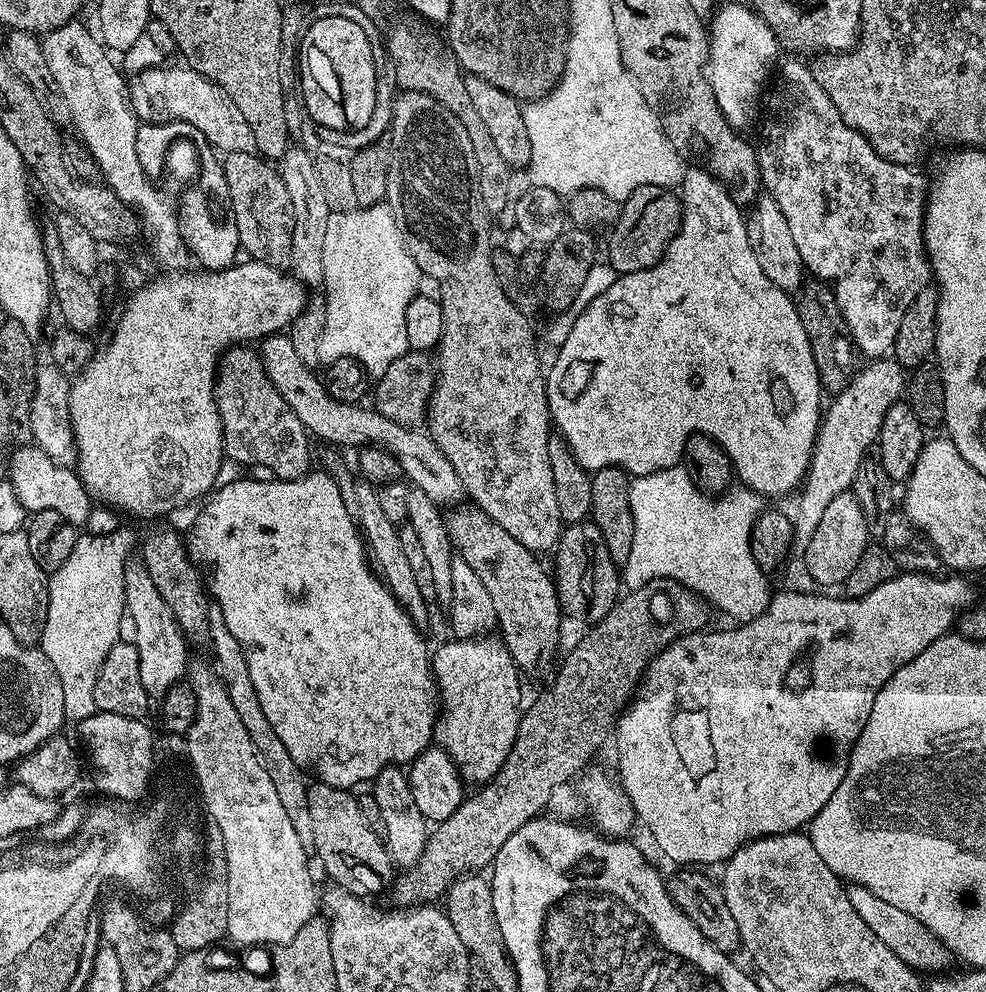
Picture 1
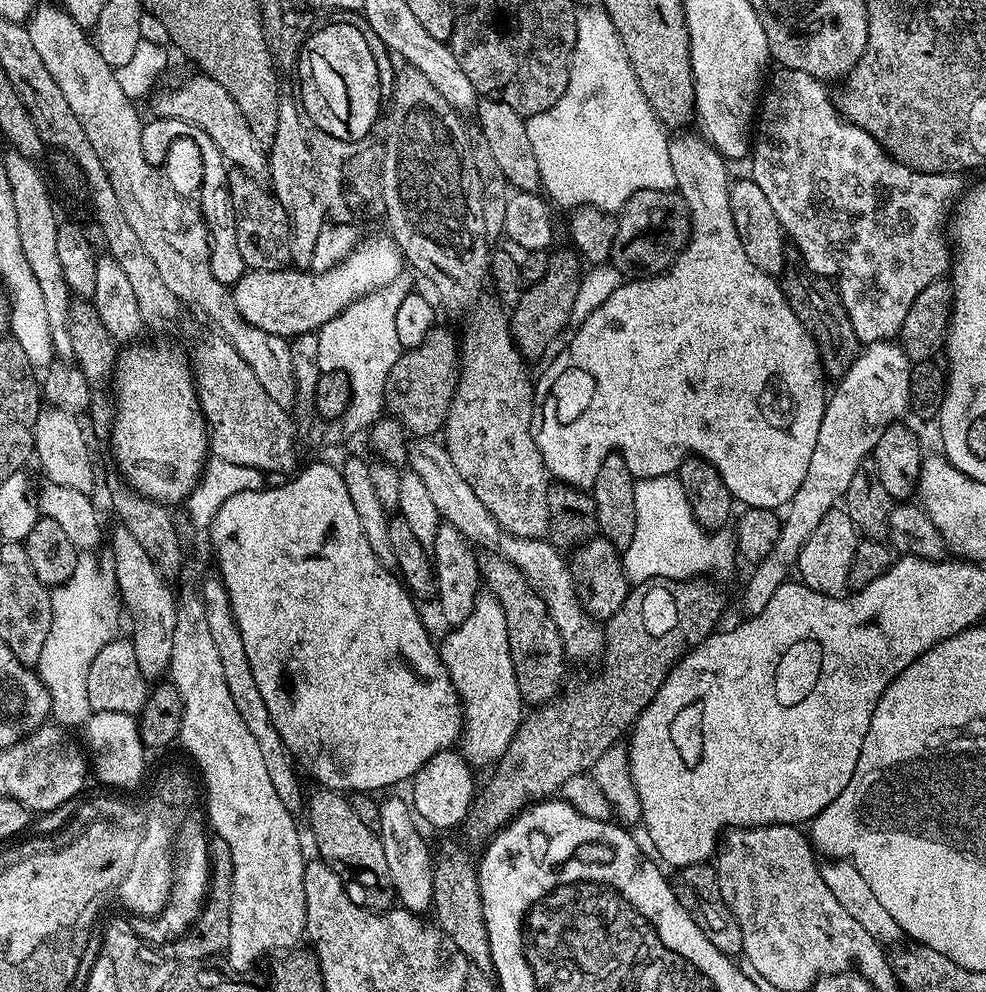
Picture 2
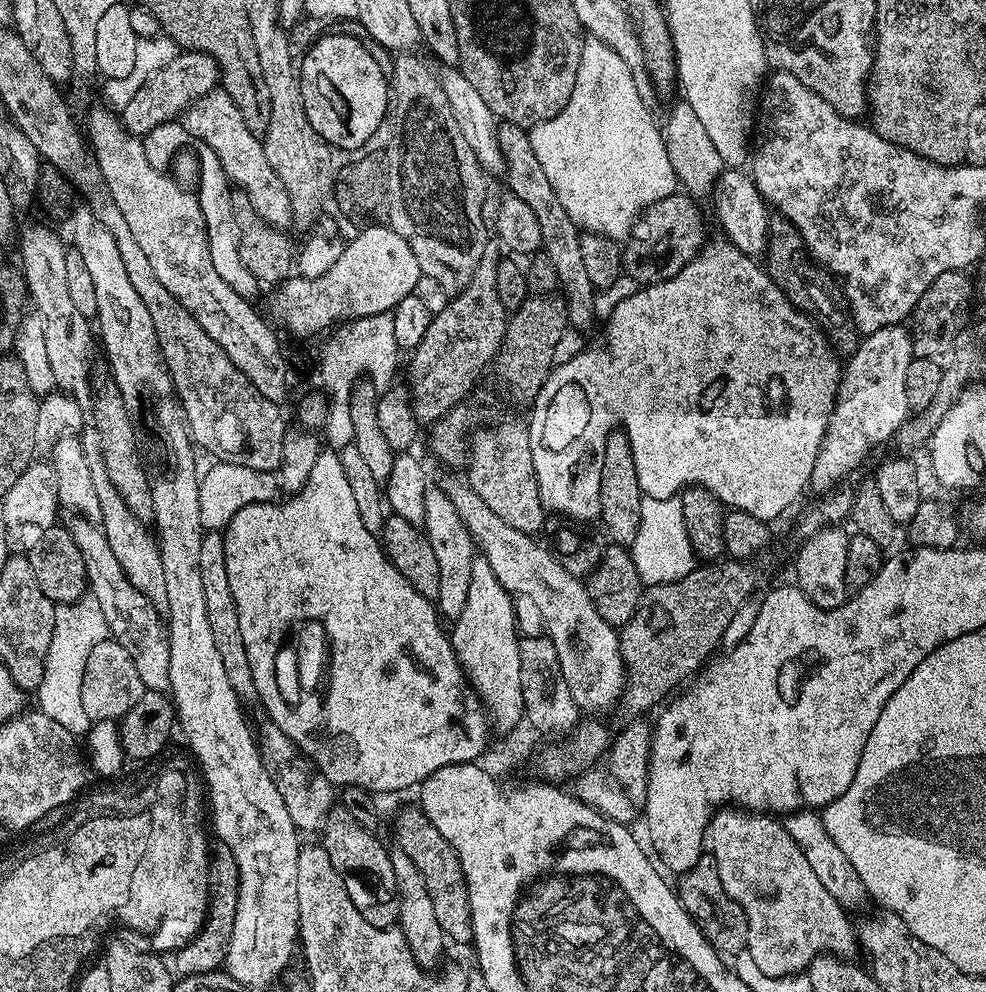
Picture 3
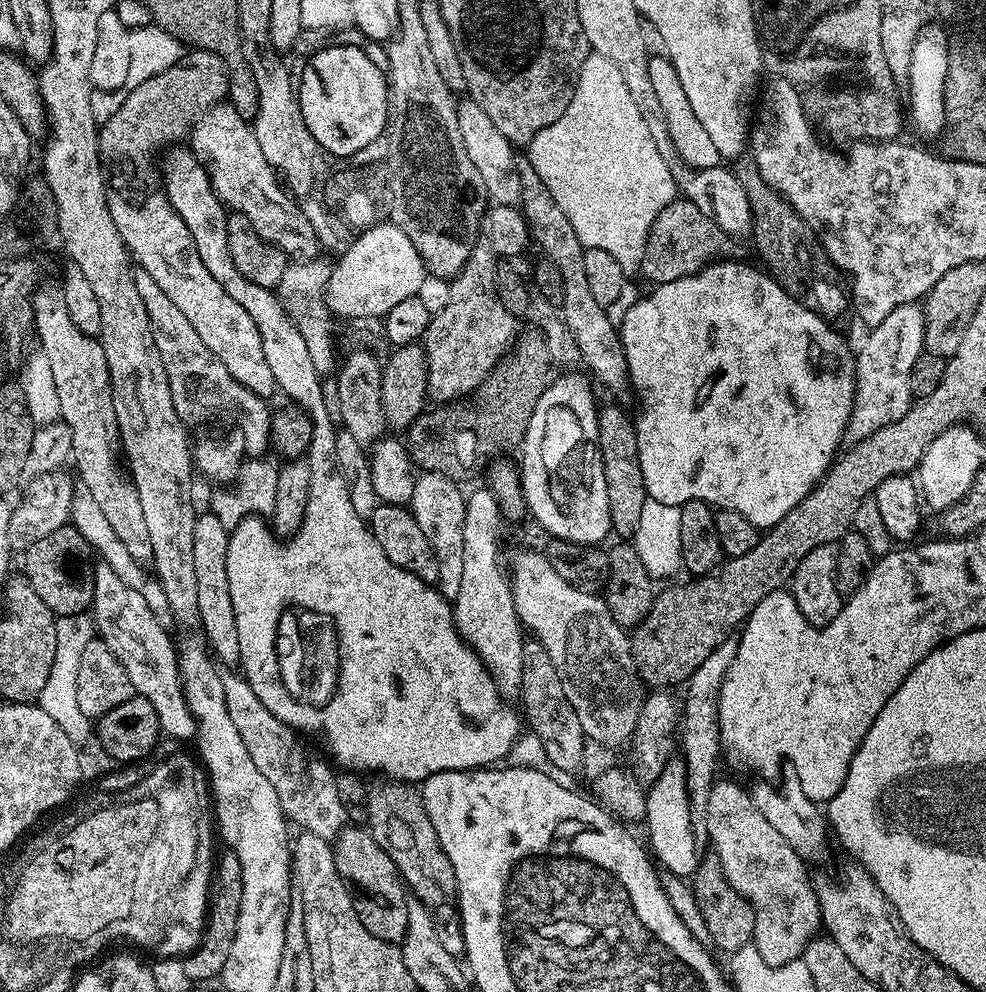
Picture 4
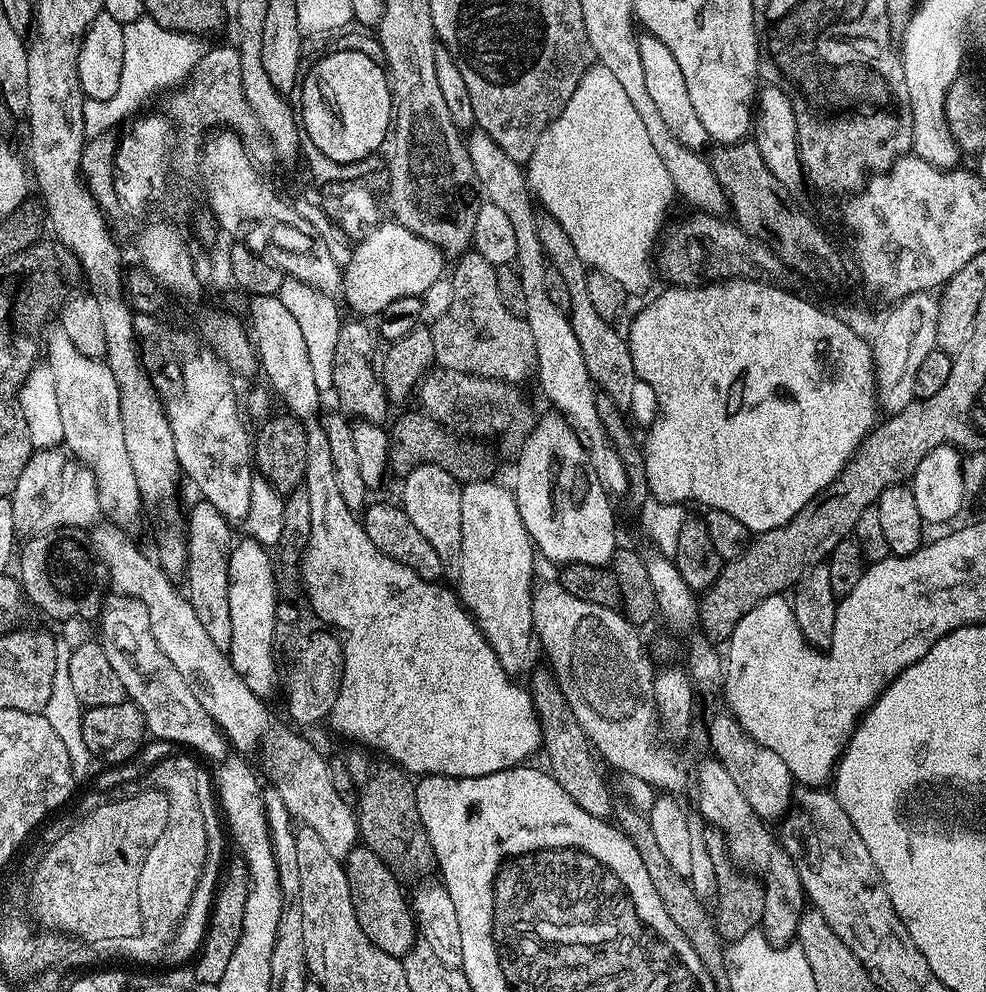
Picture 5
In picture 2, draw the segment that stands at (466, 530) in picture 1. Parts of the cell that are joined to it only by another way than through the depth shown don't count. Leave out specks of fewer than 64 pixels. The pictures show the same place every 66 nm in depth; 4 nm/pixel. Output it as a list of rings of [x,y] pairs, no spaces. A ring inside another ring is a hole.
[[[488,554],[482,560],[482,580],[487,591],[498,598],[506,614],[506,630],[510,642],[510,658],[518,678],[520,699],[528,706],[551,704],[565,687],[564,664],[566,657],[558,626],[554,626],[544,599],[533,590],[527,578],[499,554]]]

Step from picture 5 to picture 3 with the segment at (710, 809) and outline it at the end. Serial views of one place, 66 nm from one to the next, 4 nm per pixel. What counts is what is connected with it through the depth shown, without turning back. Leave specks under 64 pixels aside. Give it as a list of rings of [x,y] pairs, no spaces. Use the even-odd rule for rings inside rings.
[[[724,806],[712,813],[712,823],[706,836],[710,841],[710,856],[717,866],[722,890],[733,902],[742,906],[746,914],[746,951],[755,971],[767,976],[795,976],[807,970],[816,956],[831,954],[848,958],[853,955],[852,951],[857,951],[858,932],[854,924],[848,921],[849,913],[834,902],[834,898],[830,898],[830,893],[814,875],[814,869],[807,864],[806,854],[798,850],[798,842],[790,838],[779,819],[739,806]]]

